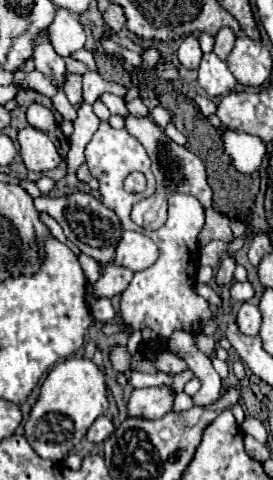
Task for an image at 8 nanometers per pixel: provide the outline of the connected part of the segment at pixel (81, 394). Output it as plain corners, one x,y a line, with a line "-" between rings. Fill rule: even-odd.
68,357
44,379
40,395
28,413
28,421
24,423
24,437
42,459
62,461
86,435
92,421
104,415
106,409
108,399
104,373
90,359

